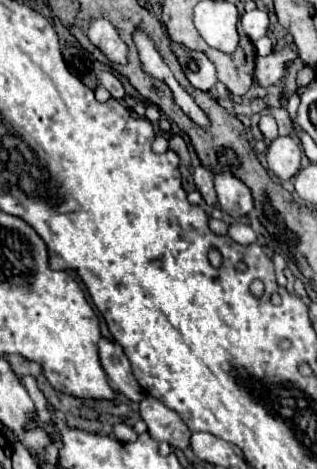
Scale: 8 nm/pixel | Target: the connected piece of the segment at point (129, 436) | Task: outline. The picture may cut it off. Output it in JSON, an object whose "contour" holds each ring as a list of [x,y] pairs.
{"contour":[[[124,422],[116,424],[113,428],[113,433],[122,442],[134,442],[138,439],[138,434],[134,429]]]}

